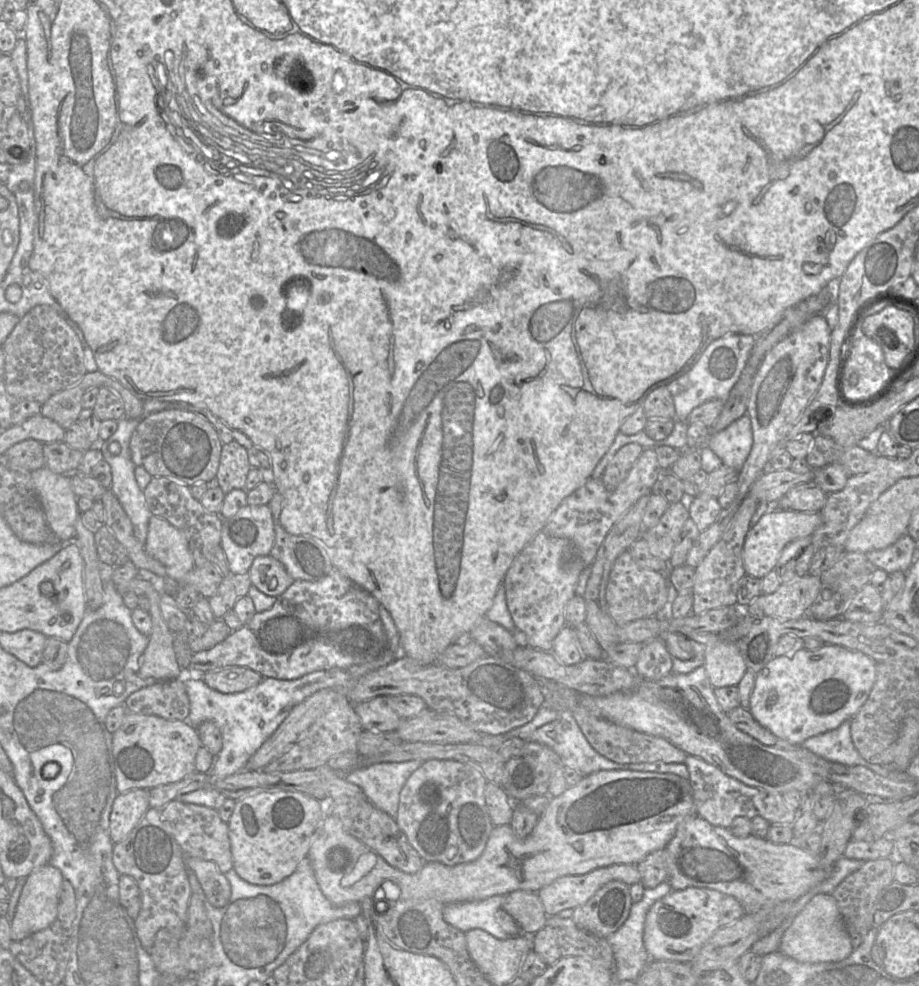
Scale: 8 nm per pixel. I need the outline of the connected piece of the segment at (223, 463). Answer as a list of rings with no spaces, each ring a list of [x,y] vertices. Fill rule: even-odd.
[[[236,441],[224,444],[215,484],[226,494],[232,490],[245,489],[247,474],[251,469],[248,450]]]

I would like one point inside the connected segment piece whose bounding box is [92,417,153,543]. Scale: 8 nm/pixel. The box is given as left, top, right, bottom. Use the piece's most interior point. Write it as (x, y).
(116, 451)

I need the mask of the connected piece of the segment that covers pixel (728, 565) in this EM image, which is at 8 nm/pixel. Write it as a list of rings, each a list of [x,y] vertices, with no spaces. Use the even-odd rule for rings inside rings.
[[[750,495],[742,500],[739,510],[720,540],[695,568],[694,583],[691,591],[693,596],[691,614],[701,614],[709,610],[736,605],[738,582],[746,575],[742,560],[743,544],[746,534],[752,526],[752,517],[757,510],[758,504],[758,501]]]

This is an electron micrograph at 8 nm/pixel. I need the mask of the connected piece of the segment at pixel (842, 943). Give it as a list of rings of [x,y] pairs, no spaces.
[[[831,894],[815,895],[791,921],[778,951],[799,962],[811,964],[837,962],[847,958],[854,948],[835,898]]]

